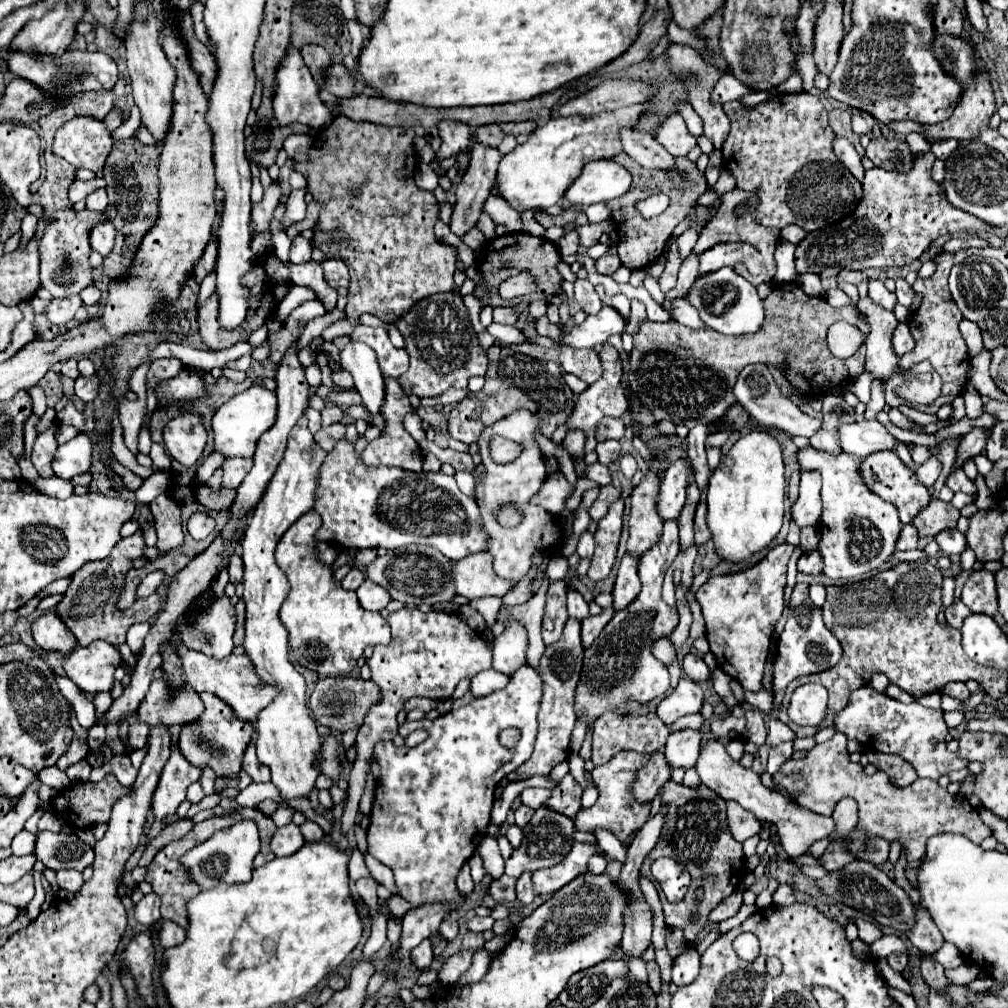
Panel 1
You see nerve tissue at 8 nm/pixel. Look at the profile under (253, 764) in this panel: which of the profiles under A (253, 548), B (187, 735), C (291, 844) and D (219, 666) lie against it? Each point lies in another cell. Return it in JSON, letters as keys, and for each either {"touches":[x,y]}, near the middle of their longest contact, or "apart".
{"A":{"touches":[260,761]},"B":{"touches":[244,752]},"C":"apart","D":"apart"}

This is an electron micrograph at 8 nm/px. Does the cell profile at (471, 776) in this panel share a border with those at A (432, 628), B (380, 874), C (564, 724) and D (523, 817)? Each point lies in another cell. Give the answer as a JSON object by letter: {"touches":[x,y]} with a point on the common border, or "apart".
{"A":{"touches":[377,743]},"B":{"touches":[386,867]},"C":{"touches":[537,723]},"D":"apart"}

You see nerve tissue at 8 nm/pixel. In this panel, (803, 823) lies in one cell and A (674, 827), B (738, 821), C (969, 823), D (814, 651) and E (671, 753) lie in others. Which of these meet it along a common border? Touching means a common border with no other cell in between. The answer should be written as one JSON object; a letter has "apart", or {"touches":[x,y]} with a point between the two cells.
{"A":{"touches":[714,791]},"B":{"touches":[744,808]},"C":{"touches":[808,809]},"D":"apart","E":{"touches":[698,755]}}

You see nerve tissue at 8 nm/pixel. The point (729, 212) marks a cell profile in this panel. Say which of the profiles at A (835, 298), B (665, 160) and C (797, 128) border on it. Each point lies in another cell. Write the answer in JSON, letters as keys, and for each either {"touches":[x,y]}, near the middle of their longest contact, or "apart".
{"A":"apart","B":"apart","C":{"touches":[755,207]}}

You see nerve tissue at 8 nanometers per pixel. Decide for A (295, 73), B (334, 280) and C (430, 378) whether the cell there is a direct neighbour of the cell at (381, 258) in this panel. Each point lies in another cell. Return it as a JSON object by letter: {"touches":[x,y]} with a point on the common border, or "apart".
{"A":{"touches":[327,125]},"B":{"touches":[346,267]},"C":{"touches":[421,299]}}

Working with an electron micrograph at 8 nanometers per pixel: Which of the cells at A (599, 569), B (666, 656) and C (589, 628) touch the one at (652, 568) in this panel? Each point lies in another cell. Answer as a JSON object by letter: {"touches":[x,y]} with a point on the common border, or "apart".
{"A":"apart","B":{"touches":[654,654]},"C":{"touches":[600,632]}}

